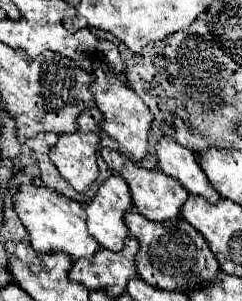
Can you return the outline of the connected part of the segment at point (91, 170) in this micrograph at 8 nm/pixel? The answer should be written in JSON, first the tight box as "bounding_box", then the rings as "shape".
{"bounding_box":[51,108,103,194],"shape":[[[91,108],[85,110],[85,114],[81,114],[81,130],[73,132],[73,134],[61,134],[59,142],[51,148],[51,160],[57,166],[57,170],[61,172],[61,176],[81,194],[85,194],[93,182],[99,176],[99,168],[97,168],[97,144],[99,144],[99,124],[101,124],[103,116],[99,112],[99,108]]]}

